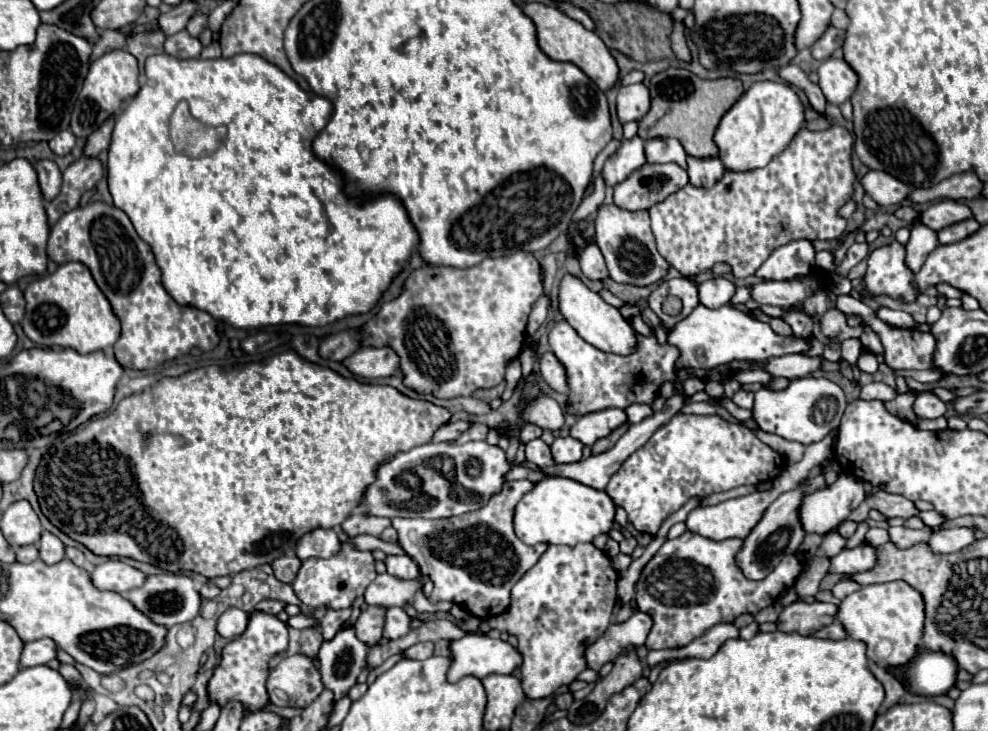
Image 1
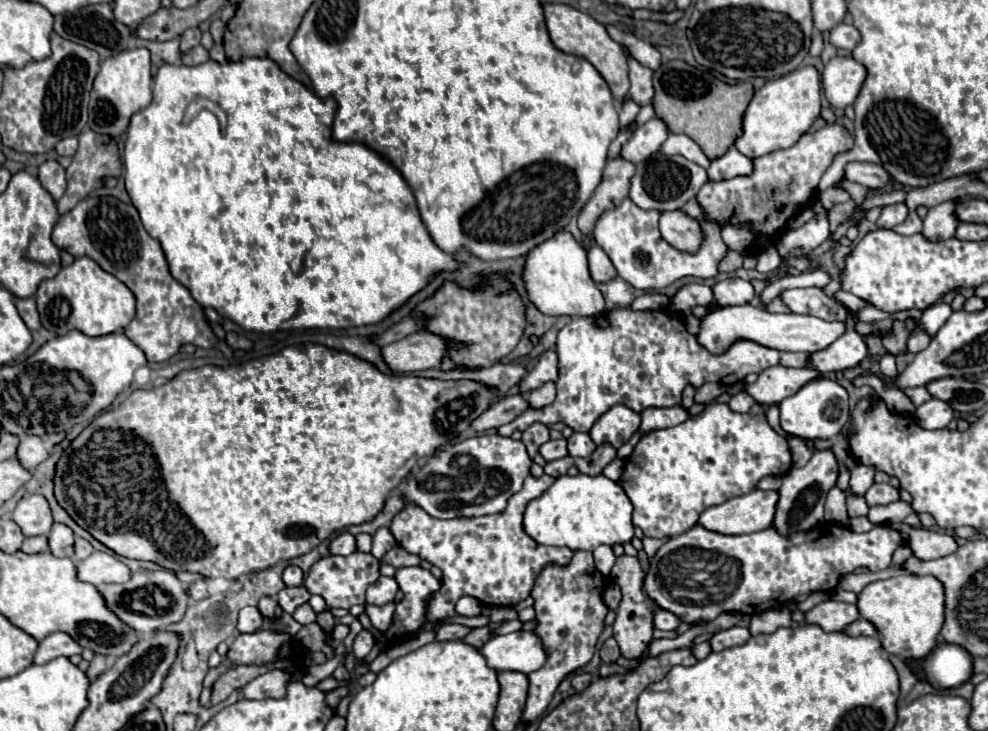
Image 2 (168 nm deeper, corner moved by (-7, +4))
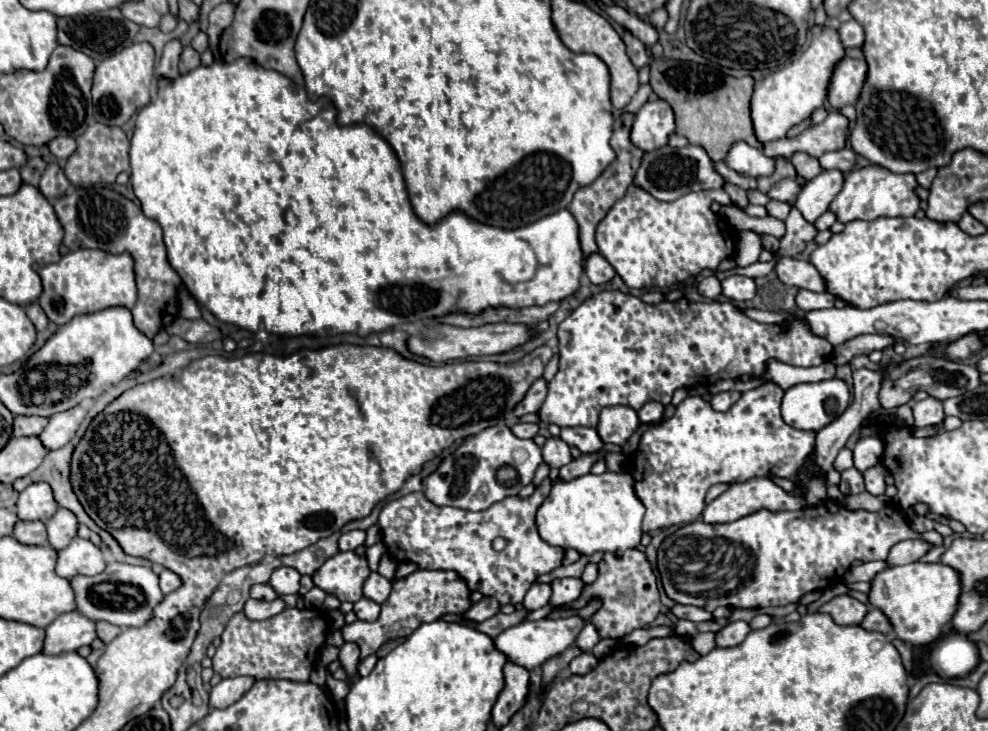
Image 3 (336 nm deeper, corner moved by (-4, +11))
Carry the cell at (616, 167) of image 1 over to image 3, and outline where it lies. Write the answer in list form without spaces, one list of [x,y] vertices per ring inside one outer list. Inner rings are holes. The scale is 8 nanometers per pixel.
[[[666,101],[646,103],[634,117],[630,141],[642,149],[652,151],[668,143],[668,137],[674,133],[674,113]]]

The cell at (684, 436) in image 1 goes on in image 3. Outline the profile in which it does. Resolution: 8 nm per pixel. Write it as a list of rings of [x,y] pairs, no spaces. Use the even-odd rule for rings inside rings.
[[[772,383],[760,385],[742,393],[740,401],[732,405],[728,411],[714,411],[708,401],[702,397],[686,397],[670,417],[662,425],[650,427],[644,431],[638,451],[630,455],[626,463],[626,471],[634,479],[636,497],[646,507],[646,515],[642,521],[642,529],[656,531],[672,525],[686,525],[700,517],[704,509],[704,497],[708,489],[716,483],[744,483],[752,477],[786,477],[792,479],[798,467],[814,453],[814,431],[792,429],[784,423],[780,415],[780,401],[784,391]]]

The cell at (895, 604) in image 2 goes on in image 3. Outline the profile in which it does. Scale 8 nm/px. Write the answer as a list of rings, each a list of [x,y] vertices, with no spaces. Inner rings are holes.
[[[916,561],[916,563],[888,567],[888,569],[880,571],[870,583],[868,603],[872,607],[880,609],[888,617],[888,621],[900,641],[910,643],[910,645],[928,645],[938,639],[938,635],[942,633],[942,627],[952,619],[956,605],[958,605],[958,595],[960,595],[960,577],[952,567],[942,565],[942,563],[918,563]]]

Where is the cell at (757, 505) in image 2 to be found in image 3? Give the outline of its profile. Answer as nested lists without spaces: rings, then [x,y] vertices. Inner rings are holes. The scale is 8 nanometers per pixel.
[[[754,477],[750,481],[744,483],[734,483],[726,493],[722,493],[720,497],[716,497],[712,503],[706,505],[702,519],[706,523],[730,523],[736,519],[742,519],[746,515],[752,515],[756,511],[768,509],[768,511],[786,511],[786,509],[802,509],[806,507],[806,501],[802,497],[792,497],[790,493],[786,493],[784,489],[780,489],[778,485],[774,485],[768,477]]]

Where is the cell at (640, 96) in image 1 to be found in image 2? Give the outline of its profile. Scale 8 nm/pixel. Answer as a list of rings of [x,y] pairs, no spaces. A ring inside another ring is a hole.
[[[629,56],[629,80],[631,80],[631,100],[639,106],[645,106],[653,100],[653,84],[651,84],[653,70],[641,66],[633,56]]]

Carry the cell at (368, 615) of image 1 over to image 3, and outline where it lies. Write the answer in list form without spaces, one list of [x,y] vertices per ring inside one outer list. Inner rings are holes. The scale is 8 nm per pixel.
[[[346,641],[340,649],[340,657],[342,667],[346,669],[348,675],[356,675],[356,667],[358,667],[358,659],[360,659],[360,647],[352,641]]]

